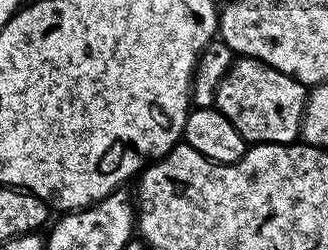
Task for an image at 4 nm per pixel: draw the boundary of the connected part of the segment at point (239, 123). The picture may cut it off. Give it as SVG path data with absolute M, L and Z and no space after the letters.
M237 56L234 57L223 84L219 84L215 108L223 116L227 116L227 120L231 120L231 124L235 124L235 132L239 132L239 136L243 136L246 144L258 146L263 144L293 144L301 138L301 121L305 115L306 97L307 88L299 80L295 80L254 58Z

